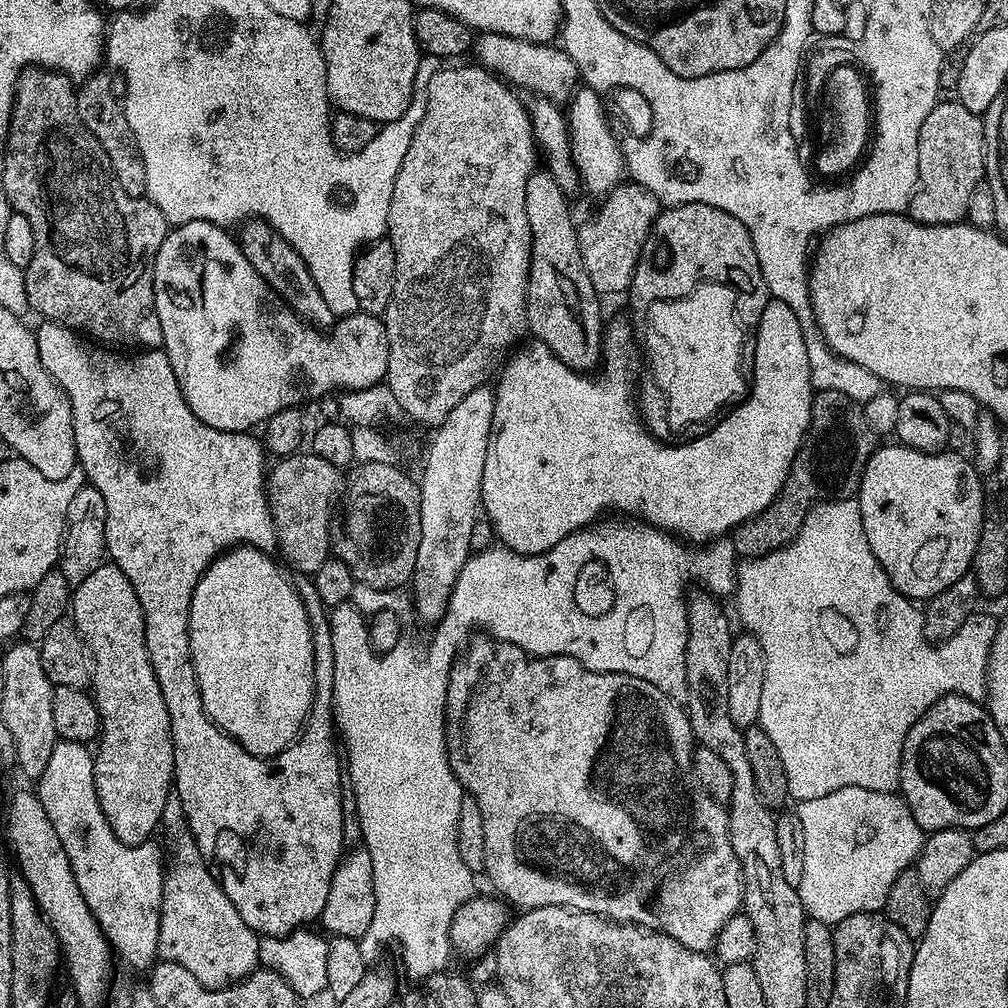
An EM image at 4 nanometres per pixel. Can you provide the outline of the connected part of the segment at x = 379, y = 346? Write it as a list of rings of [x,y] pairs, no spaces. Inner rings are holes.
[[[196,221],[177,224],[165,235],[162,246],[156,255],[154,262],[154,298],[156,299],[156,309],[158,310],[158,322],[162,322],[162,338],[164,343],[162,351],[170,358],[170,366],[178,378],[178,386],[194,414],[206,426],[214,426],[214,430],[223,432],[248,432],[252,427],[263,425],[274,414],[278,414],[284,408],[303,405],[303,400],[316,400],[319,396],[324,396],[327,392],[332,392],[335,388],[347,390],[349,392],[361,391],[375,384],[381,383],[388,375],[388,364],[390,363],[390,346],[388,345],[388,325],[384,323],[379,315],[368,310],[361,310],[353,316],[345,316],[337,319],[334,327],[325,334],[321,329],[313,326],[309,321],[301,318],[292,311],[275,290],[246,262],[244,254],[238,250],[238,246],[231,238],[210,222]]]

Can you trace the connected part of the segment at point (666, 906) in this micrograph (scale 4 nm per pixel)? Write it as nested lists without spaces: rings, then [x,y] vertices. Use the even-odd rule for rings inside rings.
[[[487,634],[476,635],[467,641],[452,666],[444,734],[449,764],[465,793],[476,799],[484,815],[484,872],[492,879],[493,886],[497,888],[495,891],[509,905],[517,904],[520,910],[542,906],[572,908],[576,912],[589,912],[622,924],[638,924],[641,928],[666,934],[695,952],[711,953],[717,947],[720,931],[732,916],[741,911],[744,872],[740,868],[740,859],[734,854],[734,846],[730,846],[727,807],[710,798],[710,794],[706,794],[696,781],[696,771],[692,768],[694,737],[687,711],[659,686],[637,676],[621,672],[589,672],[569,656],[529,656],[526,650],[505,640],[494,640]]]

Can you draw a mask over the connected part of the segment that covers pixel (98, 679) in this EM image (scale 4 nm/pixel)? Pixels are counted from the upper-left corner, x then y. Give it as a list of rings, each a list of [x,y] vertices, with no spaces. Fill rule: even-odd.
[[[105,562],[97,566],[94,574],[90,574],[81,584],[75,585],[70,596],[70,619],[88,645],[90,660],[94,665],[91,683],[100,684],[94,691],[95,702],[100,711],[100,749],[95,749],[94,752],[96,793],[104,816],[117,838],[123,844],[142,844],[151,837],[148,835],[155,828],[161,827],[167,791],[174,786],[170,714],[166,710],[166,698],[162,698],[162,686],[158,686],[158,678],[146,650],[144,611],[138,602],[134,586],[130,584],[130,578],[126,578],[118,565]],[[112,684],[120,684],[120,696],[112,696],[116,692]]]

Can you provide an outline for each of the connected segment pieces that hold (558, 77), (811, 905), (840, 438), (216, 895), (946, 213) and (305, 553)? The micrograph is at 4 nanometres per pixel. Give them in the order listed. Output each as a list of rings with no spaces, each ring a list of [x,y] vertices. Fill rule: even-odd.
[[[482,32],[475,37],[475,52],[480,59],[477,61],[489,71],[499,74],[505,81],[510,80],[514,84],[529,88],[532,91],[530,93],[552,100],[559,106],[571,101],[578,84],[578,73],[570,54],[566,54],[563,47],[553,46],[551,43],[532,44],[528,40],[510,38],[506,34]]]
[[[850,786],[834,790],[834,794],[822,794],[822,798],[801,800],[794,811],[806,833],[806,867],[798,889],[800,901],[811,919],[833,926],[842,922],[842,918],[850,918],[850,914],[880,912],[890,894],[890,886],[894,886],[894,878],[915,865],[926,839],[925,829],[918,826],[903,795],[896,792]]]
[[[834,390],[816,392],[812,397],[812,422],[808,425],[806,443],[794,458],[782,490],[770,507],[732,529],[733,550],[740,558],[755,558],[785,548],[802,530],[804,514],[813,504],[852,498],[859,493],[864,467],[877,447],[876,431],[866,422],[863,407],[836,395]]]
[[[182,868],[180,876],[178,872],[165,871],[163,882],[163,902],[160,907],[160,924],[159,924],[159,942],[157,957],[159,959],[167,960],[172,954],[174,962],[176,962],[176,954],[178,954],[178,961],[176,963],[185,966],[186,970],[192,966],[190,974],[196,972],[194,978],[199,980],[203,985],[210,982],[210,988],[222,987],[222,970],[226,968],[226,964],[230,964],[232,968],[240,968],[242,960],[246,960],[248,946],[252,946],[252,934],[248,934],[252,928],[246,926],[246,922],[242,922],[242,916],[238,914],[237,908],[230,902],[229,896],[224,892],[224,888],[219,890],[214,888],[218,883],[217,877],[208,868],[202,872],[202,868]]]
[[[955,99],[937,102],[926,114],[918,134],[919,187],[907,205],[907,215],[920,224],[959,224],[968,215],[970,194],[984,177],[984,124],[977,113]]]
[[[301,450],[295,456],[286,456],[275,461],[276,465],[271,465],[270,473],[266,478],[268,489],[268,505],[272,507],[272,517],[276,523],[276,542],[278,552],[281,552],[294,567],[300,572],[315,574],[318,566],[330,558],[331,550],[334,548],[334,532],[332,536],[332,503],[336,499],[341,499],[342,489],[346,480],[341,469],[336,468],[326,458],[316,455],[311,450]]]

